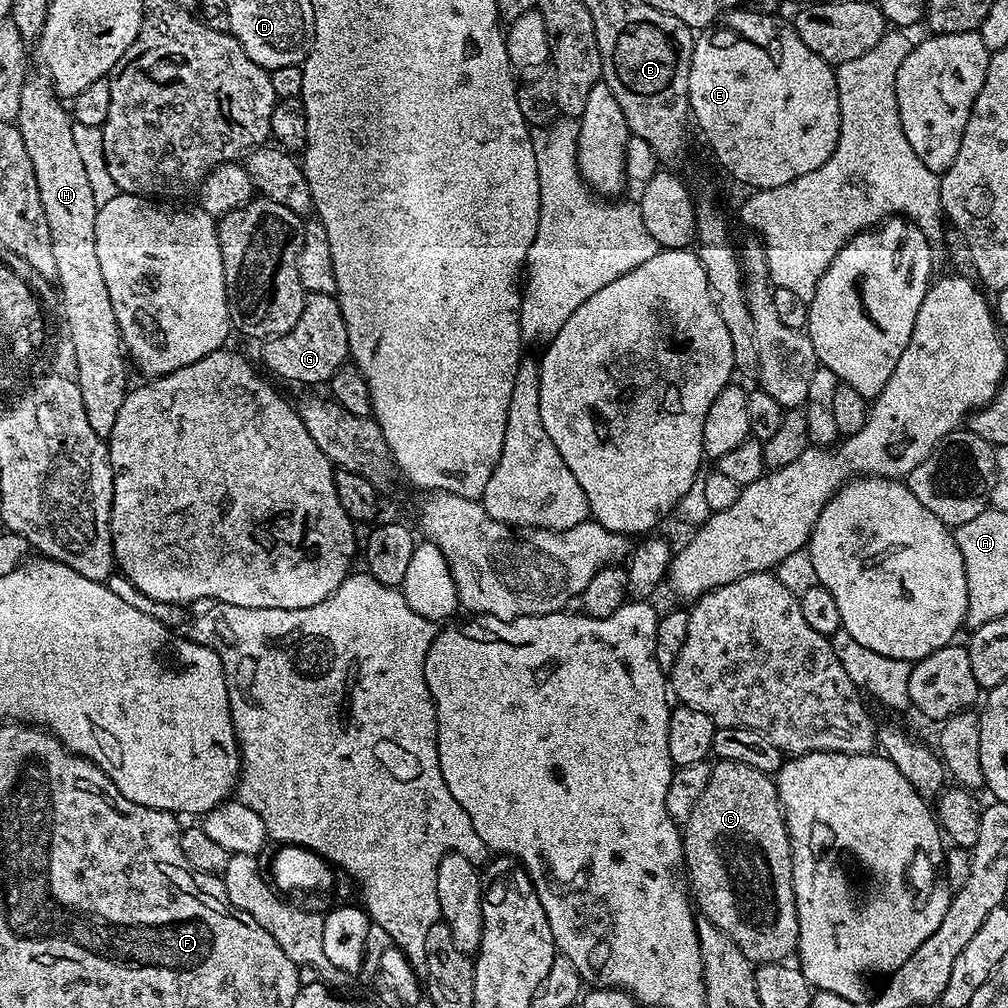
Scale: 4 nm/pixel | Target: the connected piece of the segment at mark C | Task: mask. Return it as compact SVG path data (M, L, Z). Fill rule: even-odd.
M716 760L702 798L694 802L694 810L682 826L682 835L686 879L699 915L714 922L753 965L787 961L788 955L796 952L798 918L792 885L792 843L775 779L762 770L742 766L742 762Z

